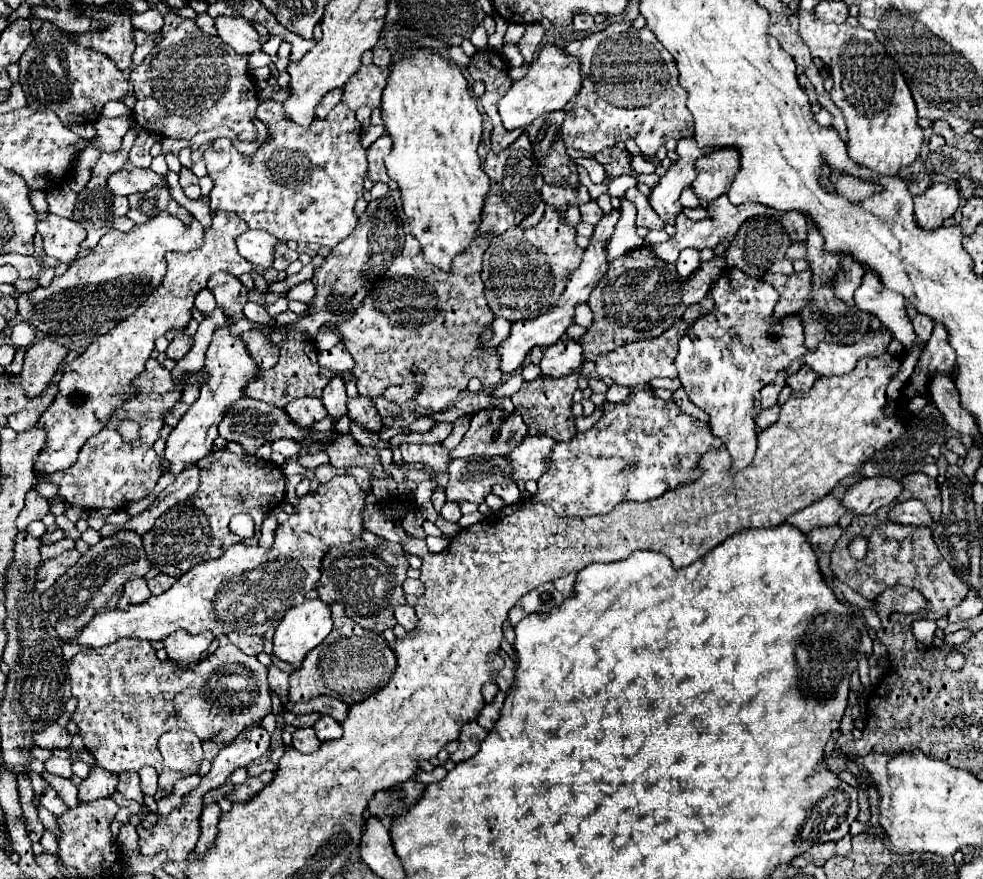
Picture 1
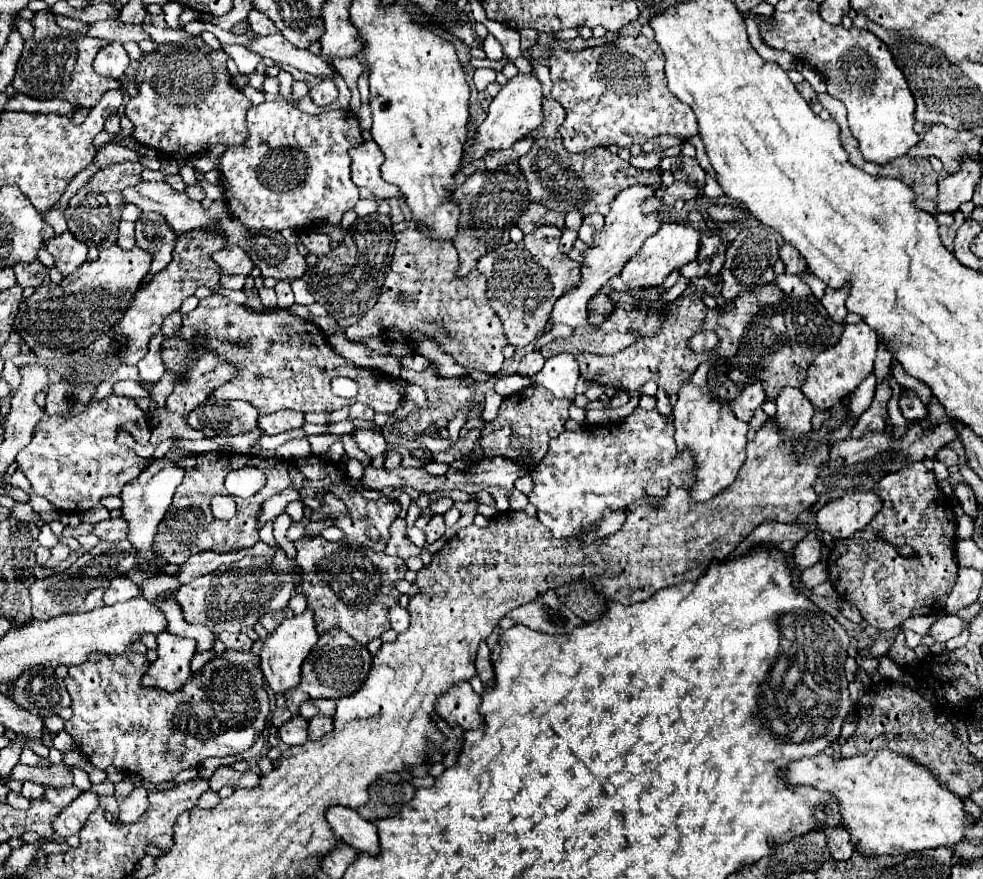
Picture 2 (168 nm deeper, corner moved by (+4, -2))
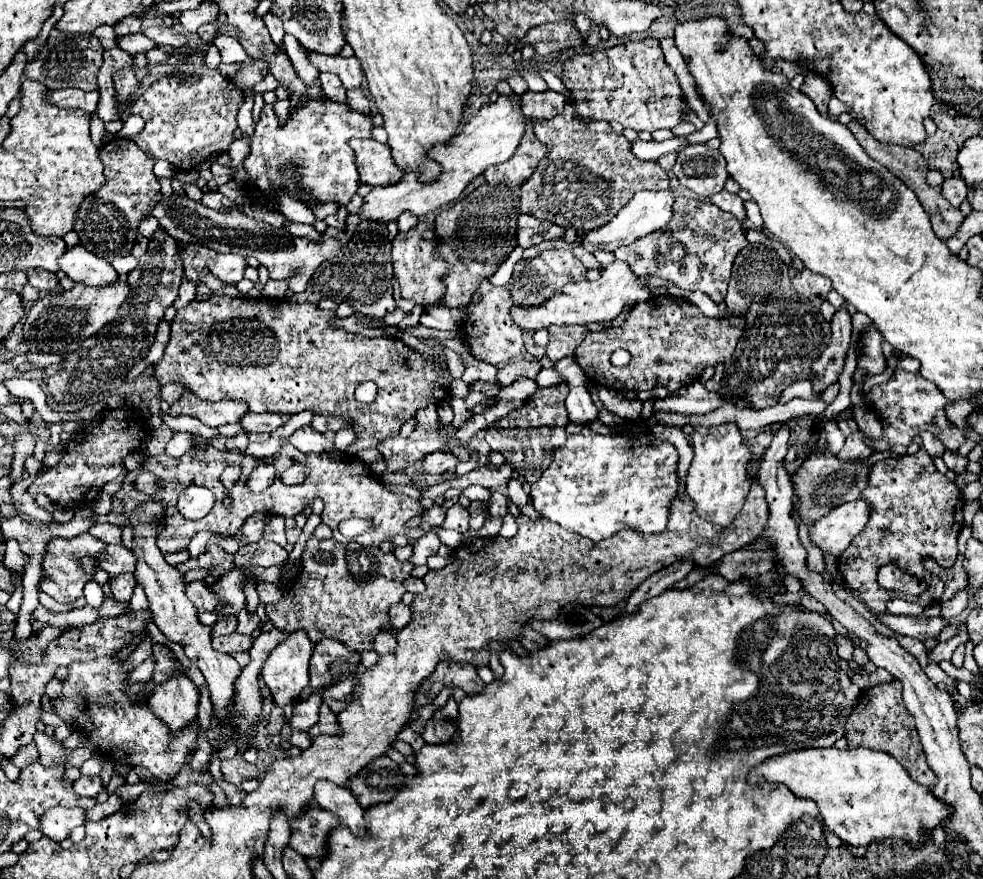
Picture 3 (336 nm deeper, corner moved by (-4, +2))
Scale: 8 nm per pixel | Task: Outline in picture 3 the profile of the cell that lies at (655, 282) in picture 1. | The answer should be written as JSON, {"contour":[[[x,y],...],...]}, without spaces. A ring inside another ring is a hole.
{"contour":[[[552,326],[548,328],[548,332],[550,332],[550,340],[546,346],[546,356],[552,362],[572,356],[580,340],[584,340],[584,336],[588,334],[584,326]]]}

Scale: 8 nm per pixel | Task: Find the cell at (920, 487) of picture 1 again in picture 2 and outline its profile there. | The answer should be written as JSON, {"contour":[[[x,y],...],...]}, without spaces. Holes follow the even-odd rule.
{"contour":[[[922,462],[910,464],[908,468],[902,468],[892,476],[884,476],[884,480],[876,484],[874,492],[882,498],[884,508],[880,510],[878,516],[874,516],[874,520],[864,530],[858,530],[850,538],[836,540],[826,558],[826,564],[836,592],[848,602],[856,604],[862,618],[870,626],[890,632],[910,616],[940,616],[944,612],[944,600],[952,592],[958,578],[958,562],[954,556],[956,516],[952,504],[938,488],[934,472],[928,470]],[[902,546],[912,546],[916,554],[904,558],[898,552],[898,548]]]}

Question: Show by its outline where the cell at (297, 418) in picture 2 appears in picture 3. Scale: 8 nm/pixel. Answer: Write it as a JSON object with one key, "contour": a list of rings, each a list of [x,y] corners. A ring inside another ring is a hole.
{"contour":[[[246,412],[242,418],[240,418],[240,426],[246,430],[246,432],[274,432],[278,426],[282,426],[288,418],[282,416],[282,414],[252,414],[252,412]]]}

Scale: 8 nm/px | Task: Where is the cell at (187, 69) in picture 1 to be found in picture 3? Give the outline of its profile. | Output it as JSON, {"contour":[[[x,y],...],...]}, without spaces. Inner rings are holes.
{"contour":[[[202,54],[186,56],[176,64],[174,74],[160,78],[142,96],[138,96],[132,102],[132,108],[130,108],[132,114],[138,114],[146,122],[144,130],[134,138],[134,142],[150,156],[166,160],[168,164],[176,166],[176,170],[196,168],[200,162],[208,160],[210,156],[226,152],[228,146],[234,142],[234,130],[238,128],[236,114],[242,102],[244,102],[244,94],[236,88],[236,84],[232,80],[226,80],[218,70],[210,70],[204,64]]]}

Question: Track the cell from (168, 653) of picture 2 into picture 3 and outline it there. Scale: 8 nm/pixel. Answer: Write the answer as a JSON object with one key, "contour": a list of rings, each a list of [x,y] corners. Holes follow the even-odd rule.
{"contour":[[[174,676],[154,688],[148,708],[170,728],[176,736],[182,728],[196,722],[200,692],[188,676]]]}

